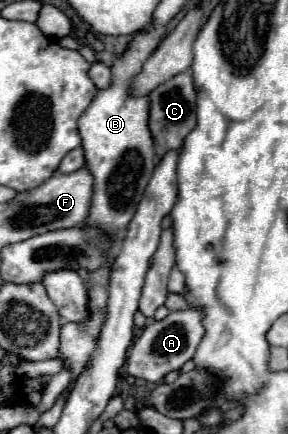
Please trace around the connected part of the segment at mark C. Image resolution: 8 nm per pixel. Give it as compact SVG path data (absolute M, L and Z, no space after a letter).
M188 72L176 74L150 92L150 132L156 152L164 156L168 150L180 150L186 134L196 126L196 90Z

